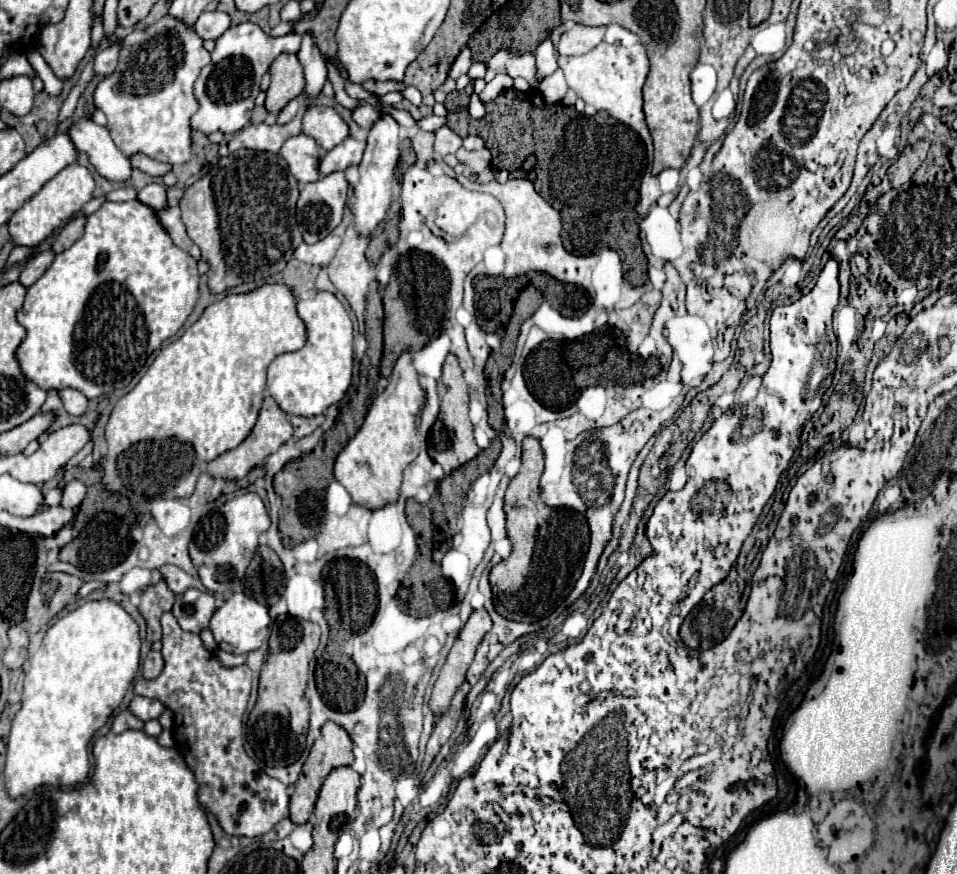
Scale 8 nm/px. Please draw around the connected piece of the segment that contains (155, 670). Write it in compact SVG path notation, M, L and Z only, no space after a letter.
M149 651L147 659L143 661L143 677L145 679L155 679L163 669L163 657L159 651Z

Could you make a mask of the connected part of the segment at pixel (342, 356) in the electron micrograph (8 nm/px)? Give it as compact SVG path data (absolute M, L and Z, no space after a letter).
M317 293L313 299L299 299L297 301L299 317L307 325L307 343L303 349L293 353L283 353L275 357L267 369L267 393L277 401L277 405L287 415L301 415L301 417L315 417L327 411L327 407L339 403L345 391L351 385L353 377L353 323L345 307L337 301L333 293Z

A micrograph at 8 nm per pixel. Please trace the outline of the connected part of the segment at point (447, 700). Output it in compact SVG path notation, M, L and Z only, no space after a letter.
M487 609L473 611L467 625L463 627L459 637L455 639L455 645L449 651L447 661L441 667L441 673L439 673L439 677L437 677L435 685L433 685L429 707L431 707L431 711L435 715L441 715L441 713L445 713L449 709L455 691L465 681L465 673L467 673L469 665L473 663L475 649L479 647L479 643L483 641L485 633L491 627L493 627L493 623L491 623L491 617L487 613Z

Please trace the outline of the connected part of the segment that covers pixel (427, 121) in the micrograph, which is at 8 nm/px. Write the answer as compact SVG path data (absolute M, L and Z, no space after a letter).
M429 115L429 117L423 117L417 121L417 125L423 129L423 131L437 131L439 127L445 125L445 117L437 117L437 115Z

